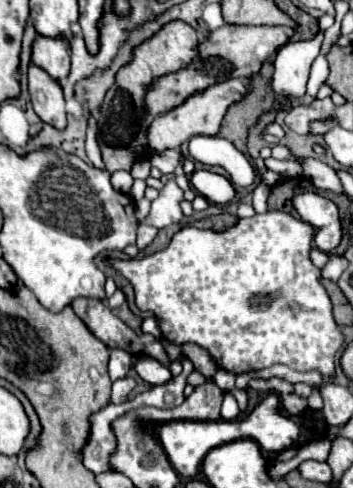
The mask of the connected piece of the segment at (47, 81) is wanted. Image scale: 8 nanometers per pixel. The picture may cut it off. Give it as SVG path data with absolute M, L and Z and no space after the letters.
M30 64L28 68L28 88L34 112L42 122L62 130L66 128L66 110L62 88L56 80L52 80L44 70Z

